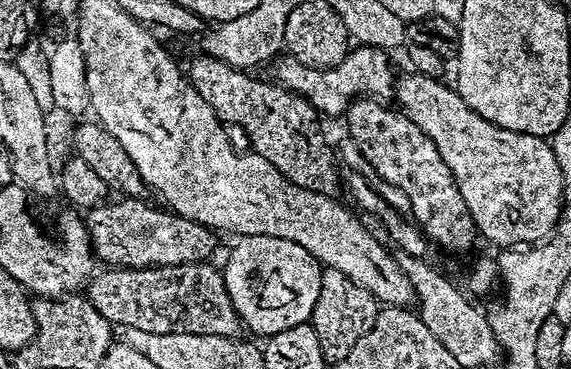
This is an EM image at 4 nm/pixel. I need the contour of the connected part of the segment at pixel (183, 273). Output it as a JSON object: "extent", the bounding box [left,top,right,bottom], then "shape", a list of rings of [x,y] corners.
{"extent":[87,262,241,336],"shape":[[[212,262],[184,263],[170,267],[109,267],[101,269],[93,280],[87,283],[87,298],[95,305],[95,309],[111,325],[125,327],[129,331],[142,331],[152,335],[188,335],[236,336],[241,329],[237,311],[233,307],[224,274],[215,268]]]}

